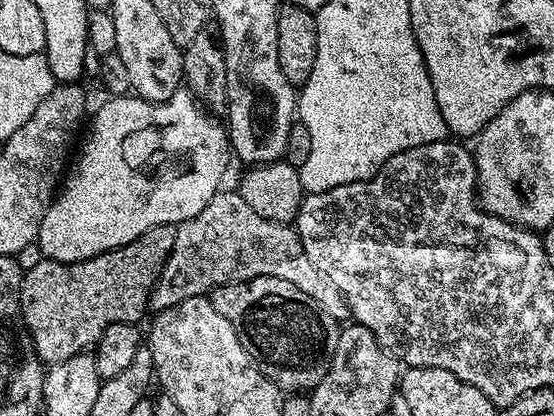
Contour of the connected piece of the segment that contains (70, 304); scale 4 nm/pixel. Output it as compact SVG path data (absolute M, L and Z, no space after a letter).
M175 225L156 226L124 246L75 264L42 258L39 259L39 264L27 267L22 277L22 286L18 290L18 297L22 299L20 315L30 334L30 341L34 343L34 352L43 365L53 366L73 356L83 355L91 346L97 345L103 330L110 324L137 325L138 319L148 312L150 292L172 250L172 242L176 242L177 233Z

